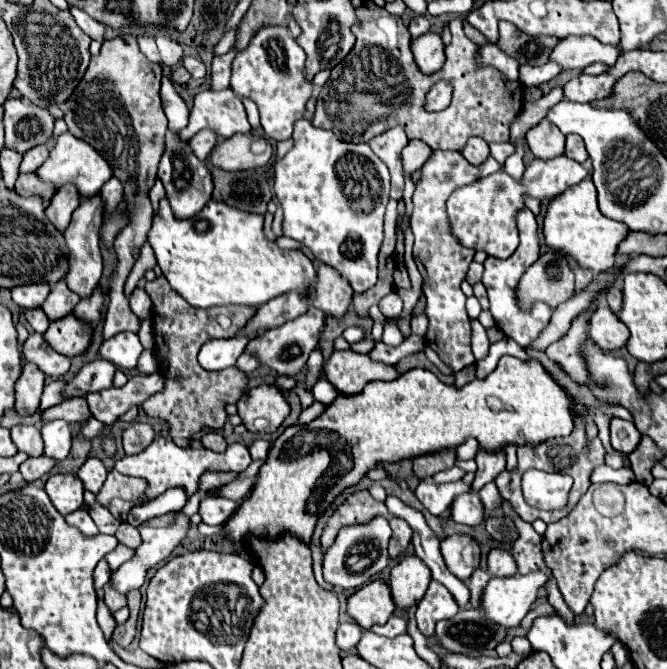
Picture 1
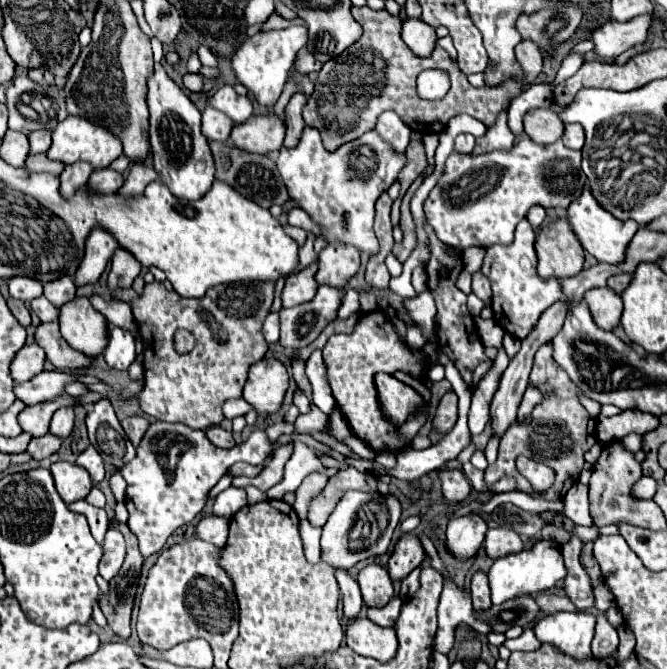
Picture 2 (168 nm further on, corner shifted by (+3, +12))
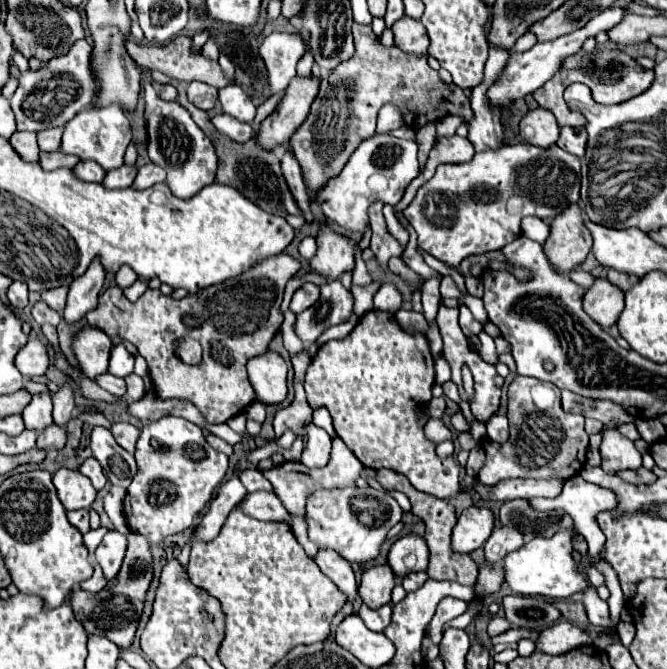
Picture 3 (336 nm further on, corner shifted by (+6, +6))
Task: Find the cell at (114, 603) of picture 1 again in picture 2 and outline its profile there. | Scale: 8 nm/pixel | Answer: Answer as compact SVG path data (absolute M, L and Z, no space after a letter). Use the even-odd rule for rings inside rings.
M110 528L106 532L102 548L104 548L104 556L102 556L102 562L100 562L100 576L110 582L118 574L118 570L124 562L124 556L126 556L124 536L116 528Z

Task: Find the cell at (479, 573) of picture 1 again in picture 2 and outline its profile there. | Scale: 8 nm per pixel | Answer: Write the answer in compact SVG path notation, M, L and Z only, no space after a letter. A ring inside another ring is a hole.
M476 572L472 578L472 606L490 610L492 600L490 600L490 586L488 586L488 578L484 572Z

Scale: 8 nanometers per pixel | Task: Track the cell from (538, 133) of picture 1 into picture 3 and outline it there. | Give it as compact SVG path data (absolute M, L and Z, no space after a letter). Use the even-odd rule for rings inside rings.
M543 108L529 110L521 122L519 122L519 134L525 142L535 144L539 148L547 148L557 142L559 138L559 126L551 112Z

